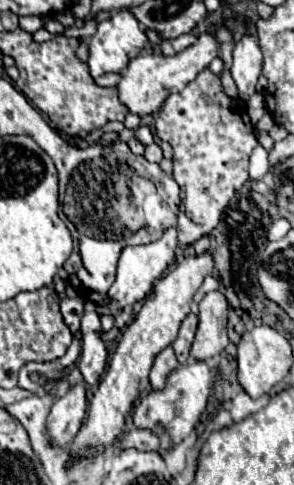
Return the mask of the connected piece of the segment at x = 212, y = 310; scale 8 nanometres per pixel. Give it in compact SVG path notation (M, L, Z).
M210 291L198 301L198 331L192 345L192 355L200 361L220 355L228 341L228 301L222 291Z

